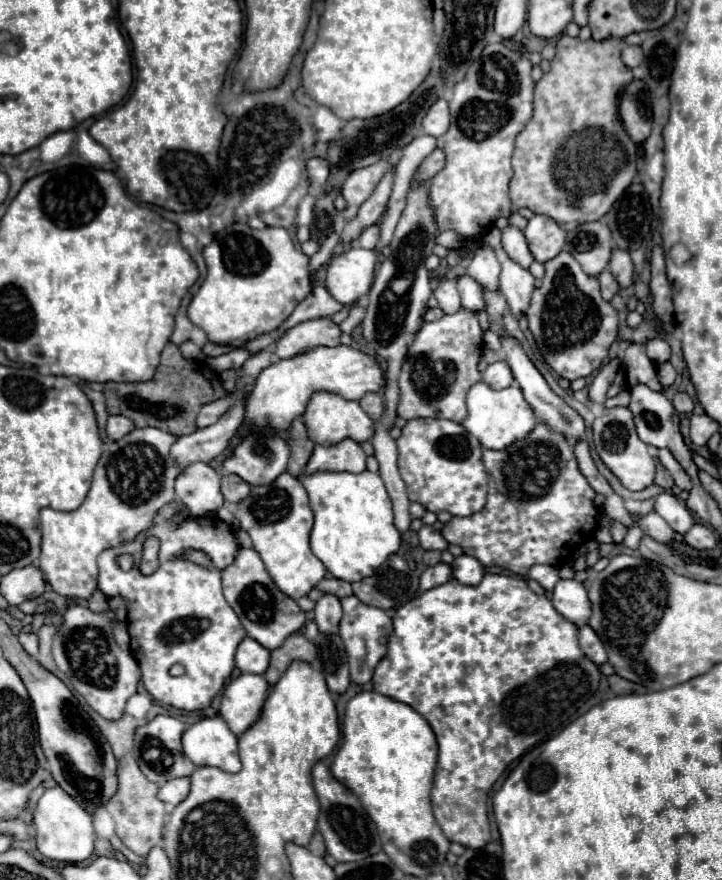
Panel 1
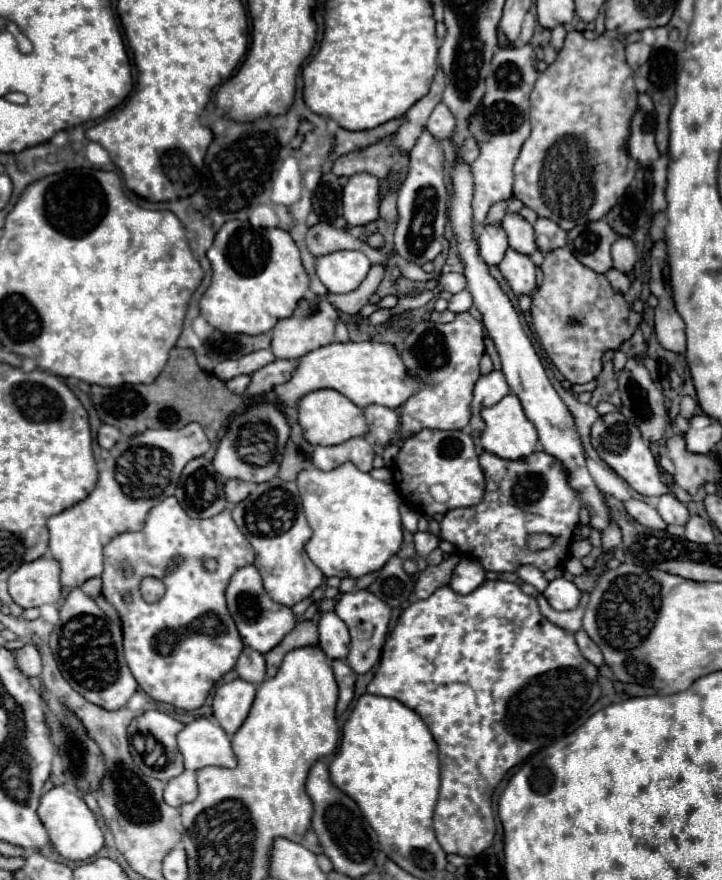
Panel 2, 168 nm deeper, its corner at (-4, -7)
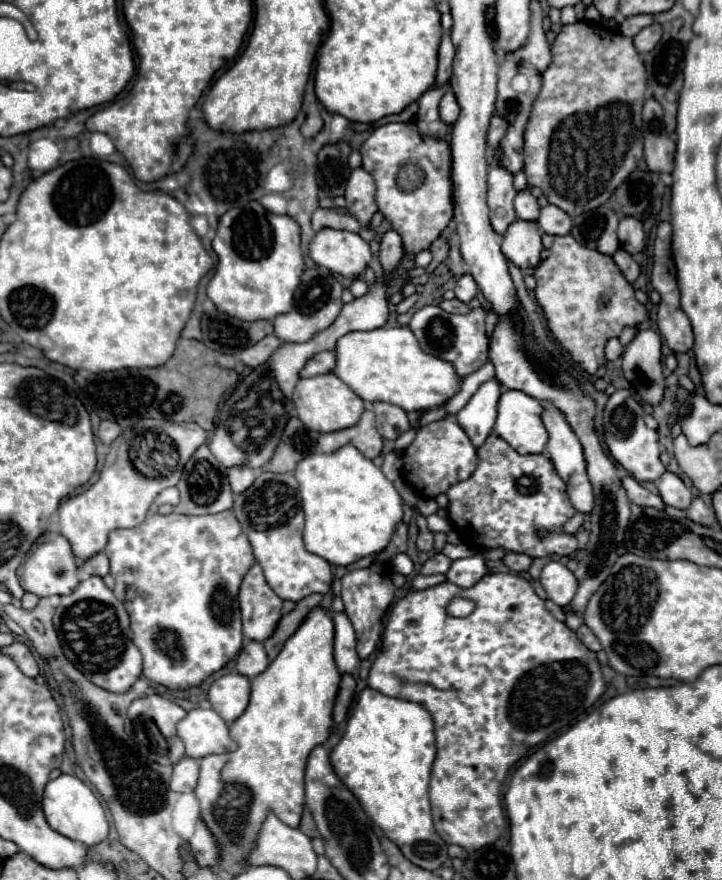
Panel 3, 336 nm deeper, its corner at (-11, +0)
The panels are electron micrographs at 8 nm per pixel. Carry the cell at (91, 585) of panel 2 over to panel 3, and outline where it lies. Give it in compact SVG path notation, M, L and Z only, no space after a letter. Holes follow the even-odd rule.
M104 552L94 554L92 558L88 558L88 560L82 564L82 568L84 568L86 574L94 574L94 576L106 576L108 570L110 570L110 568L108 568L108 558L106 558Z

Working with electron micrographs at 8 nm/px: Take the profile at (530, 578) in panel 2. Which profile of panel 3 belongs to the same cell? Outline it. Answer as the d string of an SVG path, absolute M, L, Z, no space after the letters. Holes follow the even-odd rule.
M508 552L504 556L504 564L512 570L512 572L522 572L522 570L528 570L530 564L532 564L532 558L526 556L526 554L516 554L516 552Z

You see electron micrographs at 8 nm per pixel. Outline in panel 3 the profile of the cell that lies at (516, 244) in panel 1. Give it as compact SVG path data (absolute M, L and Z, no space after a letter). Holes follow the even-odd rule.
M530 186L516 194L514 210L516 210L516 216L522 220L536 220L540 216L540 208L536 204L536 198L530 192Z

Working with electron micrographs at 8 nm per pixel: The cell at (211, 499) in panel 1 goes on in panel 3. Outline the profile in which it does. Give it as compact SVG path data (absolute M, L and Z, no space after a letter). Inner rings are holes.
M200 446L196 450L196 454L192 454L192 458L186 462L182 478L178 482L178 490L180 490L180 504L174 508L174 512L178 514L216 514L216 512L224 512L232 508L234 502L234 494L230 490L228 484L228 468L222 466L212 452L208 450L208 446Z

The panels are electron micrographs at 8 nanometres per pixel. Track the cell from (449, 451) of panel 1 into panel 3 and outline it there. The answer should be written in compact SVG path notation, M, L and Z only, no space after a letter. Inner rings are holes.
M448 416L418 430L414 442L404 450L402 476L420 496L436 498L438 494L446 492L452 484L470 478L472 472L476 470L476 464L478 464L476 448L472 446L466 432L458 426L458 422Z

